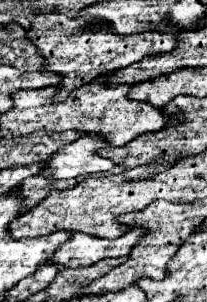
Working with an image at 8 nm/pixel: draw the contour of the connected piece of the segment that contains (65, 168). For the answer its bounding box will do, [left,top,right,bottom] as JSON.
[41,136,115,180]

